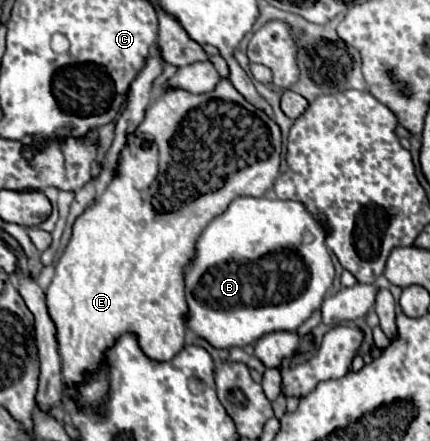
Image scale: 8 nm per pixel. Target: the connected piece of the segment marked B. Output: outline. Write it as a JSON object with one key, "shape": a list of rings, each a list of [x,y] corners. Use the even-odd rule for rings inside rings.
{"shape":[[[264,196],[234,198],[226,212],[206,226],[198,238],[194,262],[186,270],[188,328],[208,340],[214,348],[248,346],[270,332],[294,332],[320,308],[326,290],[334,282],[334,264],[324,242],[326,230],[322,224],[324,222],[316,220],[314,214],[296,200],[268,200]],[[306,230],[312,230],[316,236],[312,244],[302,240]]]}

